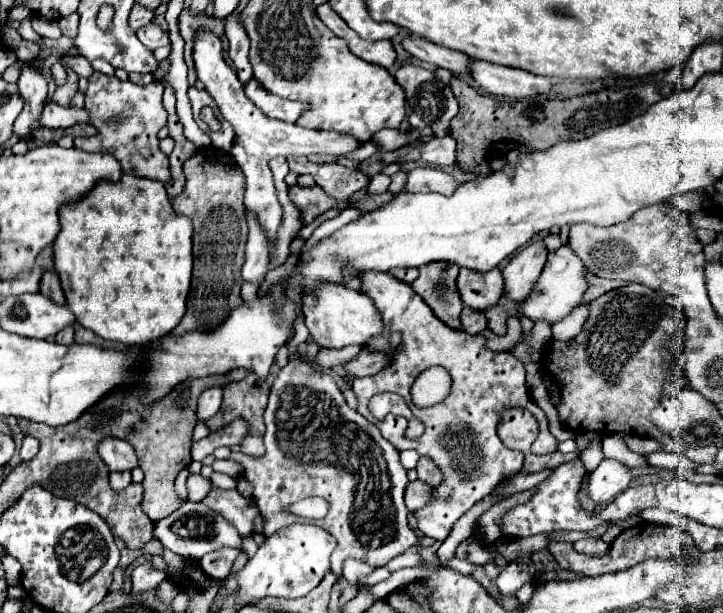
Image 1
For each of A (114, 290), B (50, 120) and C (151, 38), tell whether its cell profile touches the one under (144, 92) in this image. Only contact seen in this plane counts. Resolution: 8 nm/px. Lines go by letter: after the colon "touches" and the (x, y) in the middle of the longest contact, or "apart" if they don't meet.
A: touches (144, 177)
B: touches (88, 114)
C: apart

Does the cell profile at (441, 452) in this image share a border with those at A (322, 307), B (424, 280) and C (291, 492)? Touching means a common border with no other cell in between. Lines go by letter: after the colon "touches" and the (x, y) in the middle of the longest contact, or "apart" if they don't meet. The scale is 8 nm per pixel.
A: touches (379, 313)
B: touches (432, 310)
C: touches (378, 430)

